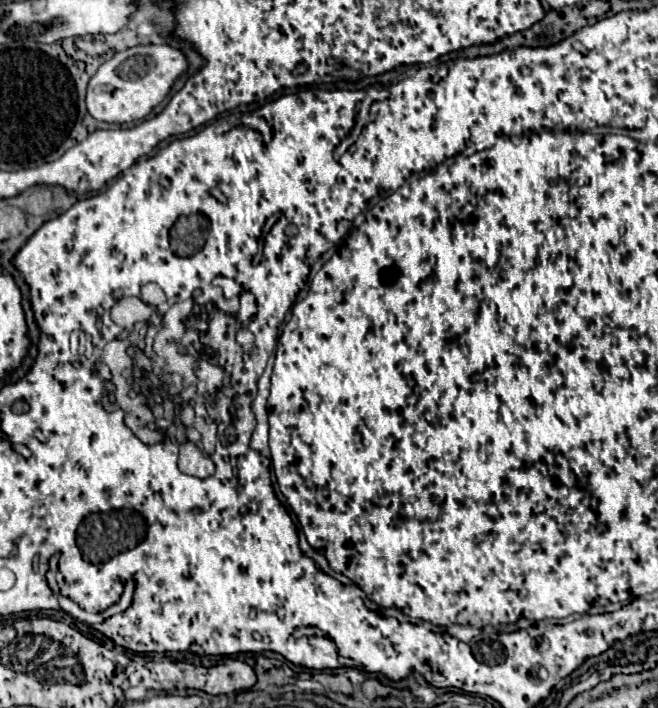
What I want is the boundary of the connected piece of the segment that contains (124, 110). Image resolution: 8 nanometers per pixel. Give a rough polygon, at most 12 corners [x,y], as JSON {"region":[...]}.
{"region":[[134,46],[88,82],[92,118],[146,118],[188,68],[180,50]]}

